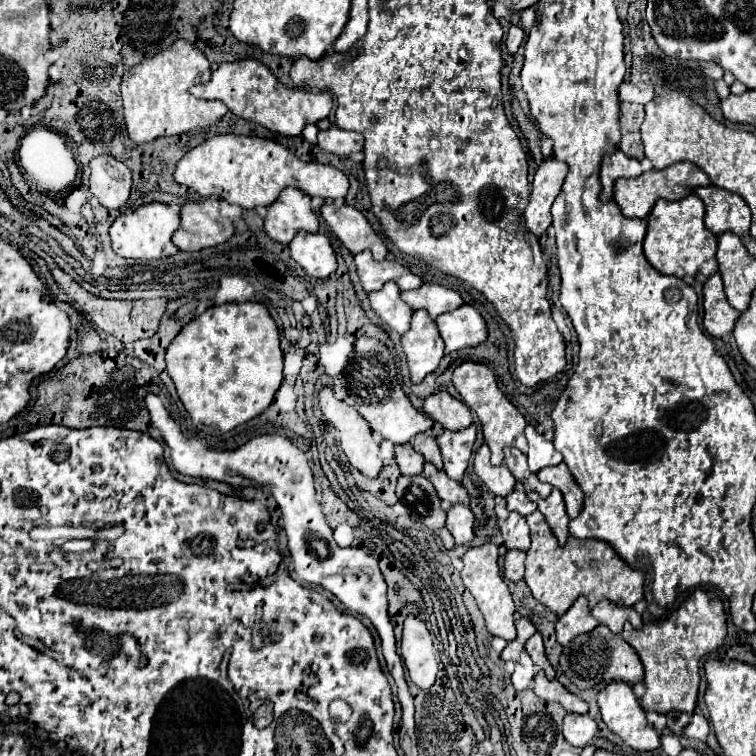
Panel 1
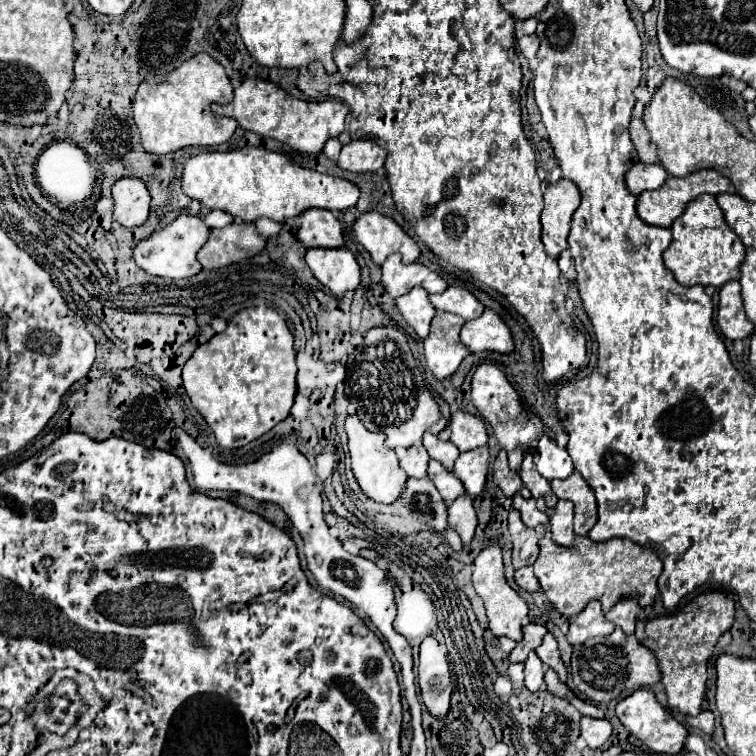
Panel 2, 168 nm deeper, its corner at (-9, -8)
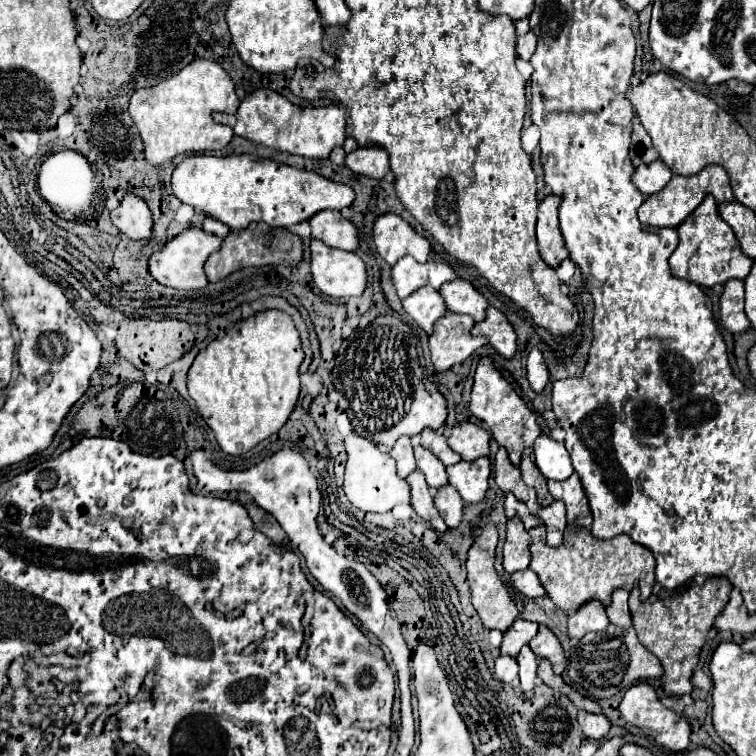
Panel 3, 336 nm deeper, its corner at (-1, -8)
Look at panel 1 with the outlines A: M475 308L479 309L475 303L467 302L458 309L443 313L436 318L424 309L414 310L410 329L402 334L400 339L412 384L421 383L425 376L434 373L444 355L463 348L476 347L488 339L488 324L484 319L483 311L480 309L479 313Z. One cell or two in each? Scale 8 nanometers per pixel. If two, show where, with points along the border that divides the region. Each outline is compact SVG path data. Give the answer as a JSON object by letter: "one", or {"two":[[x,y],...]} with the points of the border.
{"A":{"two":[[435,318],[434,323],[444,342],[445,354]]}}

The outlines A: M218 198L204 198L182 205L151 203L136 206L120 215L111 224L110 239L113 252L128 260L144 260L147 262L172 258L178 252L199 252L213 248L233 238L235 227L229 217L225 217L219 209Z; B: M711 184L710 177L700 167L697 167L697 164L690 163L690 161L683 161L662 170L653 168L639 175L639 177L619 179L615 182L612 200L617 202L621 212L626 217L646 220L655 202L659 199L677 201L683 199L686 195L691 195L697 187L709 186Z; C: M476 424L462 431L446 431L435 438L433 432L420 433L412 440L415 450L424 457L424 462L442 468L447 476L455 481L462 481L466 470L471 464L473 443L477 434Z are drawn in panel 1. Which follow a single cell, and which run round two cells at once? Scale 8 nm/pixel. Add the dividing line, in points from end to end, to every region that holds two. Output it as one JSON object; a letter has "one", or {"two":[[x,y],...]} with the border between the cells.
{"A":{"two":[[181,205],[179,208],[181,222],[171,237],[172,242],[180,251]]},"B":"one","C":{"two":[[437,439],[440,454],[442,468]]}}

